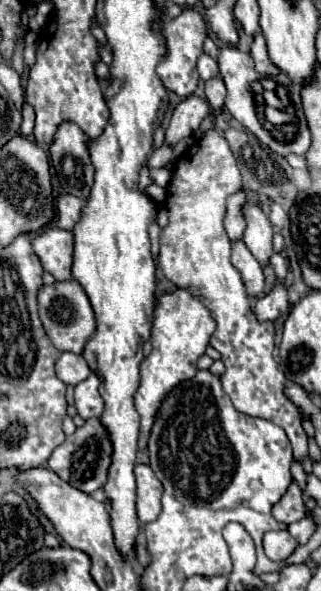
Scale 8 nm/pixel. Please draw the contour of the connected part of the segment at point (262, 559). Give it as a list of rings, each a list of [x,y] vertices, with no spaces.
[[[257,553],[257,565],[255,565],[255,569],[253,569],[253,573],[255,575],[261,575],[261,573],[271,573],[271,571],[281,571],[281,565],[279,563],[275,563],[275,561],[271,561],[265,553]]]

